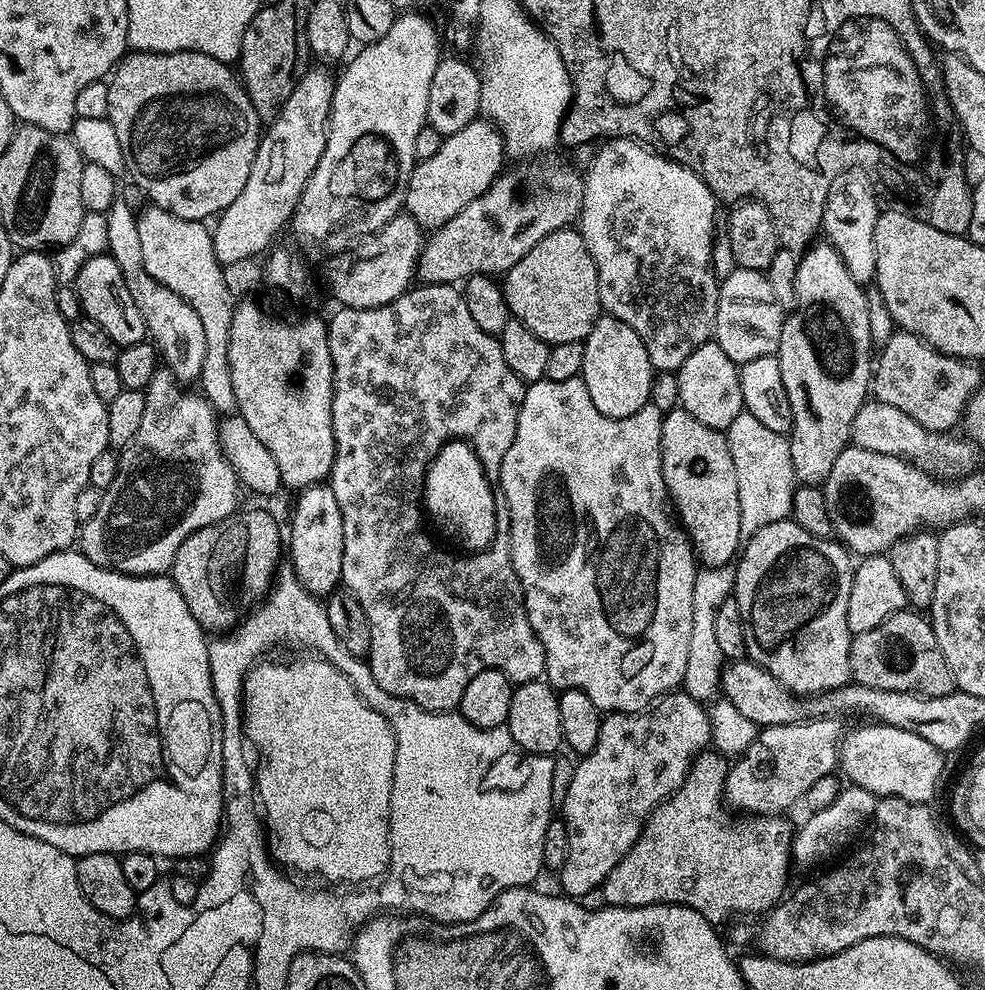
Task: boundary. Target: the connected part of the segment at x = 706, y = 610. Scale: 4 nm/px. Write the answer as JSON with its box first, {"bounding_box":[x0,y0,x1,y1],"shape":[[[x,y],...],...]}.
{"bounding_box":[682,567,736,702],"shape":[[[731,567],[704,568],[697,571],[694,582],[694,626],[690,630],[690,654],[686,654],[686,674],[682,690],[690,698],[708,702],[712,695],[721,691],[720,678],[726,661],[722,646],[718,646],[716,637],[716,619],[718,606],[733,595],[736,587],[736,573]]]}

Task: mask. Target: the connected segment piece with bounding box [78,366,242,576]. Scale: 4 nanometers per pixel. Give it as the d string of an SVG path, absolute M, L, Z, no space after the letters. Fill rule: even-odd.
M160 366L143 394L146 411L138 434L119 453L116 477L102 492L98 514L83 521L78 532L78 548L99 568L127 576L162 576L171 569L178 546L192 532L222 522L222 518L238 511L242 485L220 448L218 413L199 391L181 384L170 369Z

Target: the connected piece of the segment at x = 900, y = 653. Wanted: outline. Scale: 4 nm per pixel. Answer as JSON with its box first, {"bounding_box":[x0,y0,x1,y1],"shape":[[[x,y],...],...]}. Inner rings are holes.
{"bounding_box":[850,610,957,696],"shape":[[[916,610],[890,614],[890,618],[874,626],[874,630],[866,630],[866,634],[853,636],[850,646],[850,666],[852,667],[852,680],[862,686],[870,686],[874,690],[913,692],[919,696],[945,696],[957,691],[954,674],[950,674],[950,666],[946,666],[942,646],[938,646],[938,638],[934,638],[931,619]]]}

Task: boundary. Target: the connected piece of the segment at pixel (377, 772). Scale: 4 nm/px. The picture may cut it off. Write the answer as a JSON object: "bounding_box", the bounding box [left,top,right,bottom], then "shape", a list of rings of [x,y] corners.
{"bounding_box":[243,654,396,884],"shape":[[[304,654],[301,660],[272,660],[273,658],[261,659],[259,664],[254,664],[248,672],[248,677],[243,682],[243,735],[256,743],[256,748],[260,751],[260,756],[264,761],[257,767],[254,772],[255,777],[255,795],[258,797],[259,807],[262,809],[262,824],[268,827],[266,833],[266,847],[275,863],[283,866],[285,869],[296,872],[313,872],[316,876],[321,876],[324,880],[329,880],[332,884],[364,884],[367,880],[372,880],[377,876],[383,877],[384,860],[388,860],[389,854],[392,852],[392,827],[390,826],[390,798],[392,797],[392,783],[394,782],[394,754],[396,753],[396,735],[390,726],[390,722],[386,722],[386,718],[378,710],[374,710],[363,700],[354,690],[354,686],[346,678],[346,674],[342,674],[332,665],[329,660],[323,659],[315,654]]]}

